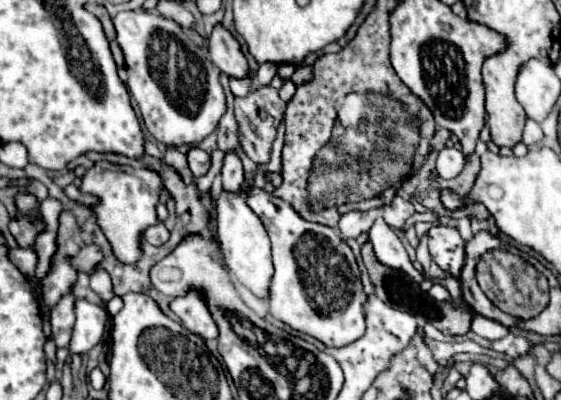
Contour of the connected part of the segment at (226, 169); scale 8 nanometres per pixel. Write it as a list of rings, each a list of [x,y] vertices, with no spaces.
[[[226,152],[224,164],[222,164],[222,188],[228,192],[240,192],[244,180],[242,162],[234,152]]]

